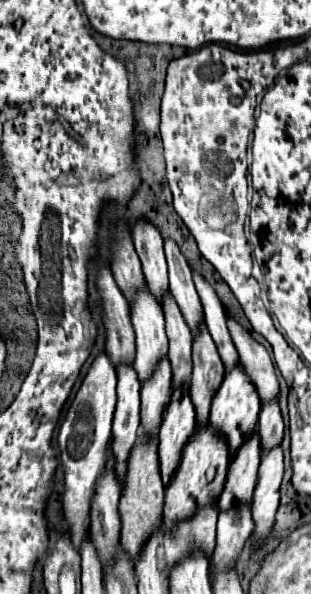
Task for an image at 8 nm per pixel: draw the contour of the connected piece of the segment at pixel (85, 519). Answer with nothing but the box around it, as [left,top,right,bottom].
[58,353,116,545]

